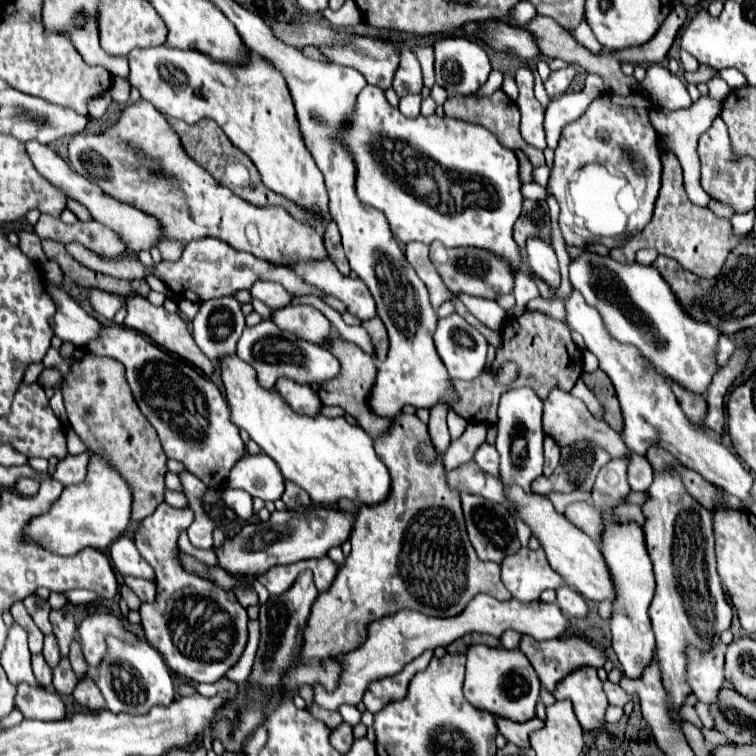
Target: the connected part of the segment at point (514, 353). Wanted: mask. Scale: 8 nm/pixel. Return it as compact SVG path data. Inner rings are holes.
M525 311L519 317L505 319L501 329L501 347L497 347L493 361L495 371L505 361L515 361L519 365L519 377L509 387L531 387L541 401L545 401L555 387L571 391L577 377L583 373L583 355L573 343L569 327L545 311Z

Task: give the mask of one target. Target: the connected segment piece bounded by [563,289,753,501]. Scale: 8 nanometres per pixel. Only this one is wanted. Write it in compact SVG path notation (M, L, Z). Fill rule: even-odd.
M573 289L569 297L563 299L563 303L565 303L565 323L573 331L583 335L587 349L599 359L599 367L609 375L617 389L617 397L625 419L625 429L621 435L629 449L645 455L645 451L651 445L661 445L681 465L697 471L705 481L713 483L715 487L723 489L729 495L735 495L741 501L747 501L751 497L753 485L751 473L721 441L717 439L713 441L709 433L701 431L685 417L681 405L677 403L673 391L669 389L669 383L665 381L663 375L659 375L653 369L653 365L649 365L649 361L645 361L641 351L635 349L633 345L623 345L617 339L613 339L601 319L601 313L593 305L589 305L577 289Z

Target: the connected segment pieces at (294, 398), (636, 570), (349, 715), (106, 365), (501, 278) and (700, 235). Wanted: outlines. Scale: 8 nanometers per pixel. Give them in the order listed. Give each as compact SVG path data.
M281 377L281 379L277 379L277 389L281 391L285 401L289 401L289 405L297 413L303 413L309 417L317 417L321 413L323 403L321 403L319 395L311 389L311 385L303 385L293 379Z
M605 523L603 557L613 571L613 581L617 585L617 601L613 603L611 631L613 631L613 649L619 657L623 673L629 679L641 679L643 671L655 659L655 637L649 625L649 601L653 599L653 565L645 553L645 541L639 523Z
M341 705L339 713L341 713L343 721L349 725L357 725L361 721L361 711L355 705Z
M87 353L71 365L61 383L61 391L73 431L91 451L101 453L129 481L133 489L131 519L137 523L143 521L157 509L159 503L163 503L167 455L163 453L153 425L149 425L145 415L139 413L125 379L123 365L109 357L93 357Z
M435 241L431 245L431 261L445 285L455 293L463 291L469 295L495 299L499 293L513 291L513 273L509 273L509 265L505 265L505 261L497 261L491 253L481 253L481 249L449 249Z
M661 145L661 165L663 165L661 191L657 197L653 221L637 237L629 239L623 247L611 249L609 257L619 263L633 263L635 251L645 249L645 247L653 247L659 251L659 255L675 259L683 269L689 269L691 273L695 273L699 277L711 279L721 271L729 251L737 243L745 241L749 235L745 235L743 239L733 237L731 225L727 219L719 219L709 209L701 209L689 201L685 187L683 187L683 169L681 169L677 157L669 149L665 149L663 145Z

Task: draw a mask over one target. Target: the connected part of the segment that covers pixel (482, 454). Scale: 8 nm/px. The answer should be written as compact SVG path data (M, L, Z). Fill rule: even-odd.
M483 443L483 445L475 451L473 461L475 461L483 471L487 471L487 473L491 473L491 475L497 477L497 469L499 469L499 453L497 453L497 449L495 449L493 445Z

